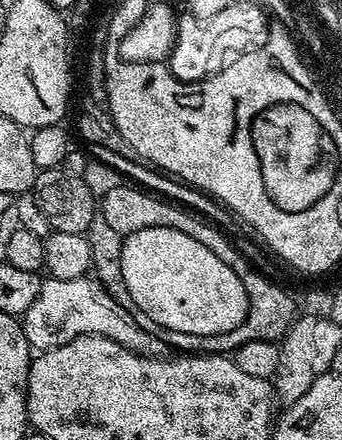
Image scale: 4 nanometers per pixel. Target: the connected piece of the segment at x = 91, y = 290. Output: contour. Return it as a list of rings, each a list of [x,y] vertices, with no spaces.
[[[47,277],[41,286],[32,308],[22,315],[22,330],[30,346],[38,352],[52,350],[88,335],[90,330],[106,330],[106,306],[115,306],[106,291],[87,277],[78,279],[56,279]]]

